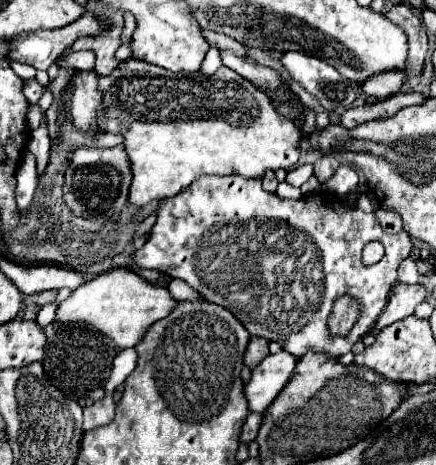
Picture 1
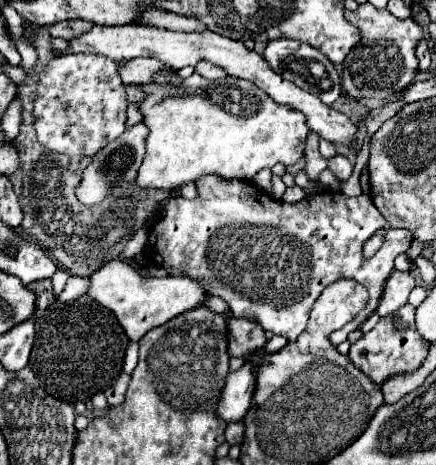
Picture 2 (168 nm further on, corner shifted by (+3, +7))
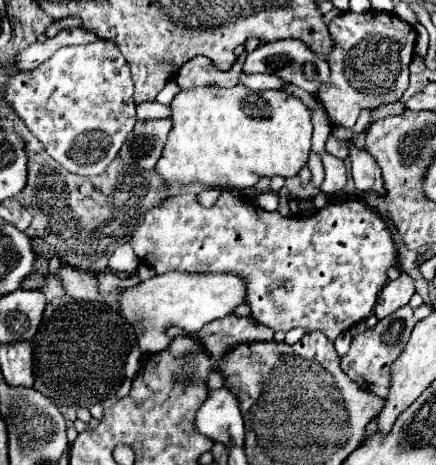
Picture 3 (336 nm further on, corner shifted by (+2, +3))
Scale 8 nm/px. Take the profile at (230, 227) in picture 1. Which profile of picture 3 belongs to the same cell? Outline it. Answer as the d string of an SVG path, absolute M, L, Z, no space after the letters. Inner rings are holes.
M223 190L211 208L203 208L193 194L167 198L145 214L143 224L131 238L131 246L157 274L173 270L189 274L235 272L243 276L245 304L251 308L251 318L257 320L257 324L275 332L289 332L293 328L303 328L305 332L323 330L331 342L353 324L373 314L377 296L387 282L387 270L397 264L397 248L387 222L365 202L329 202L325 208L311 214L281 216L229 190Z

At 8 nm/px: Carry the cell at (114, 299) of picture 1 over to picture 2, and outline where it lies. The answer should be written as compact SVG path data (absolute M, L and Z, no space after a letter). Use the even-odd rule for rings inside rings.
M112 260L104 264L98 272L94 272L88 296L92 296L104 308L110 308L116 314L118 322L122 324L126 336L138 342L148 330L158 328L180 314L204 306L208 292L202 288L202 284L186 276L144 278L124 260Z

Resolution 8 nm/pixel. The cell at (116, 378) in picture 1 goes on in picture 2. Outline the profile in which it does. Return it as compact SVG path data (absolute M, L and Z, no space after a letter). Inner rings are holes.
M132 342L132 344L128 346L128 350L126 350L126 358L124 358L124 372L126 372L126 374L132 374L132 370L136 368L136 364L138 364L138 344L136 344L136 342Z

